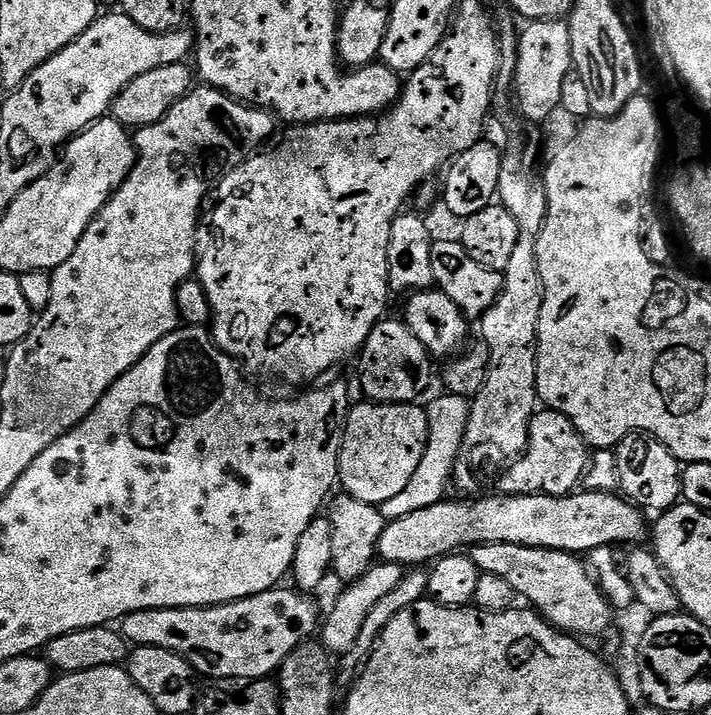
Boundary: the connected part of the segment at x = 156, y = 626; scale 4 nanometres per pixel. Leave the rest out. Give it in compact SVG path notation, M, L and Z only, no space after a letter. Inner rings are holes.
M277 586L257 596L219 604L213 608L151 608L130 612L122 621L124 638L132 646L158 646L186 658L186 662L190 662L190 666L201 677L209 676L212 680L240 680L236 682L263 680L271 677L299 644L313 639L312 631L317 631L322 620L322 612L320 614L316 609L311 595L284 587Z

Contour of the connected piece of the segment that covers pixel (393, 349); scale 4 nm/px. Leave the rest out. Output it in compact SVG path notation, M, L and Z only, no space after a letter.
M385 318L374 326L359 353L359 360L360 388L369 401L377 404L411 404L419 401L419 396L432 384L433 357L400 318Z

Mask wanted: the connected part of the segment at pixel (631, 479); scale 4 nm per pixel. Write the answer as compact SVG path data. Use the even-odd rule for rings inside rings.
M632 432L616 443L614 451L618 458L620 492L637 508L647 510L649 513L652 511L656 512L655 514L663 514L681 503L682 465L674 458L674 454L670 454L670 450L663 442L642 432Z

